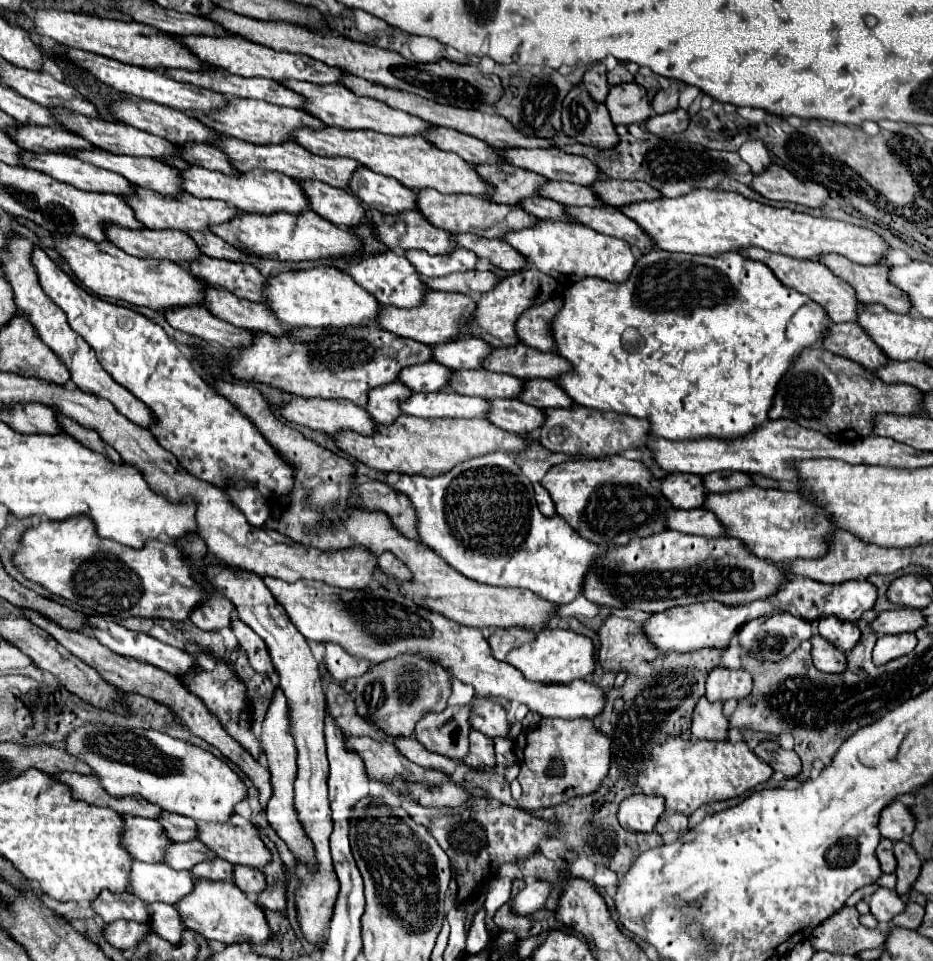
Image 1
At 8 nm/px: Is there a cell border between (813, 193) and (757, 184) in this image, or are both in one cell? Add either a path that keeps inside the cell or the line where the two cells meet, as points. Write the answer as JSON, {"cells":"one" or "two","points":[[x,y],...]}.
{"cells":"one","points":[[767,181]]}

